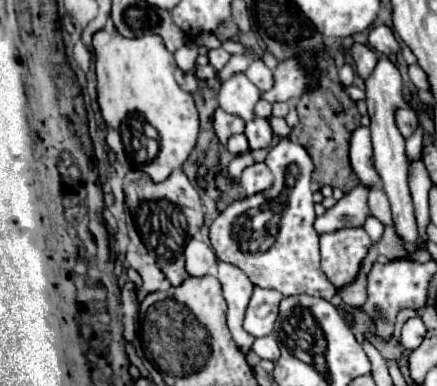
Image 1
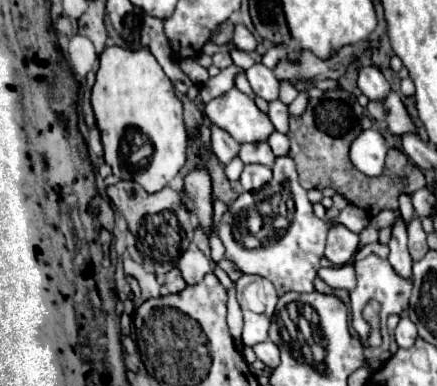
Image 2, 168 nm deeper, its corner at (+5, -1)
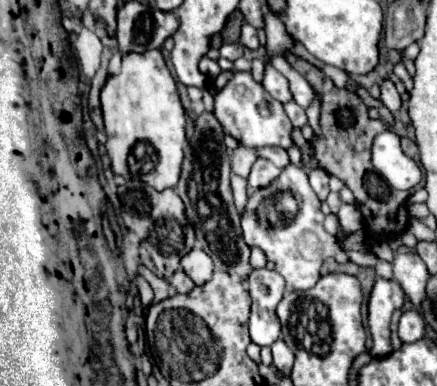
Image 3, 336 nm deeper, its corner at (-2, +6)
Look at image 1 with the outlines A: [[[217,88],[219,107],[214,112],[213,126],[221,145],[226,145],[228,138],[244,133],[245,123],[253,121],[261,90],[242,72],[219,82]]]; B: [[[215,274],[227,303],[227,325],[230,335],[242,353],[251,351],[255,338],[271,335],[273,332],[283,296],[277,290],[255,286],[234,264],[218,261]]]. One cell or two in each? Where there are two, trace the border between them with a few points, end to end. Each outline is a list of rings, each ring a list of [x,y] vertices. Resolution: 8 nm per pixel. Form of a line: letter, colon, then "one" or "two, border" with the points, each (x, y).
A: two, border (218, 107), (239, 116), (245, 122)
B: two, border (255, 286), (246, 305), (242, 321), (242, 326), (255, 337)

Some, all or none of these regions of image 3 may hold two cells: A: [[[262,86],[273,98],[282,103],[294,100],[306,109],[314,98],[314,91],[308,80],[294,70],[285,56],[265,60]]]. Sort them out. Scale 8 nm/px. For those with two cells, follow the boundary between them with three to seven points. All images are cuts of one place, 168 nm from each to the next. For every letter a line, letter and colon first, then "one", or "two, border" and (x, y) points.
A: two, border (269, 60), (271, 65), (287, 81), (289, 92), (293, 98)

